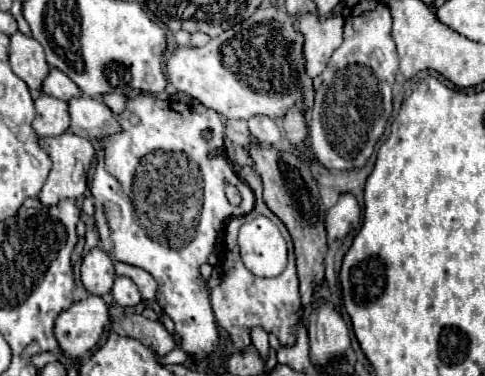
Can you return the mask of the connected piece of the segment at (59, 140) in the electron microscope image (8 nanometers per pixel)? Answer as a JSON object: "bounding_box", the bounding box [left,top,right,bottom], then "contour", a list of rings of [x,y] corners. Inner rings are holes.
{"bounding_box":[39,133,95,205],"contour":[[[63,133],[57,137],[39,137],[39,147],[51,157],[53,167],[49,177],[39,193],[39,201],[43,205],[55,205],[61,199],[79,199],[87,191],[87,173],[91,169],[91,161],[95,157],[95,149],[89,139],[79,137],[75,133]]]}

